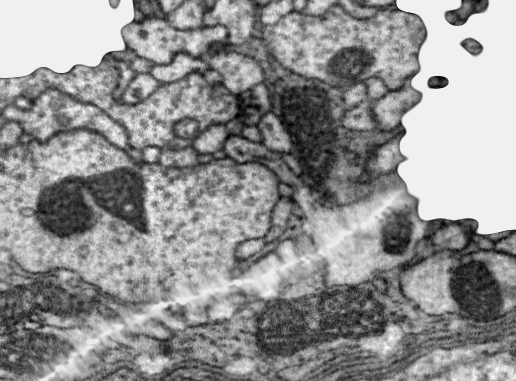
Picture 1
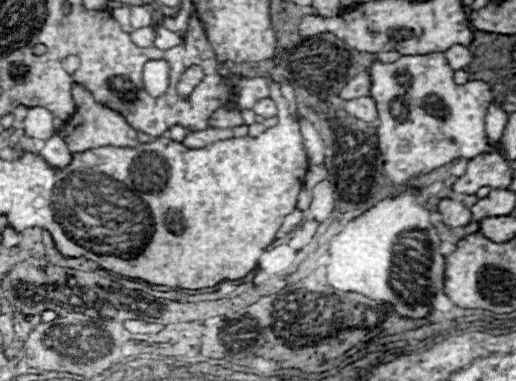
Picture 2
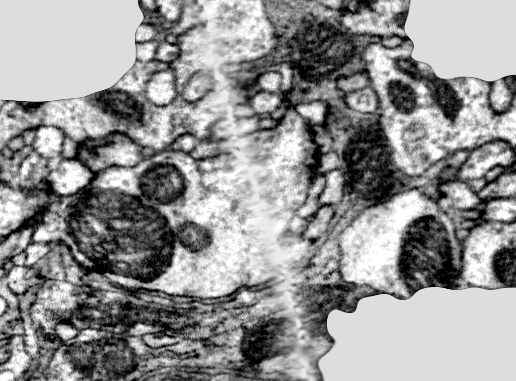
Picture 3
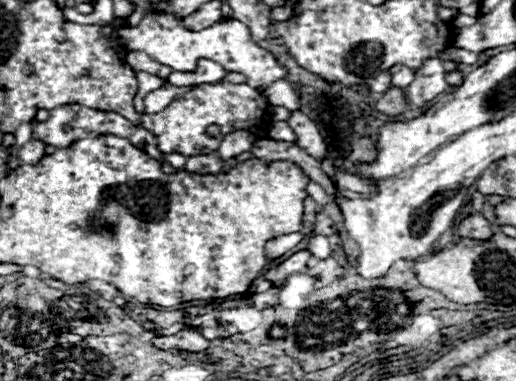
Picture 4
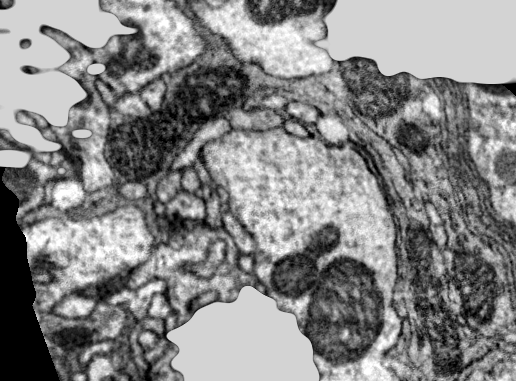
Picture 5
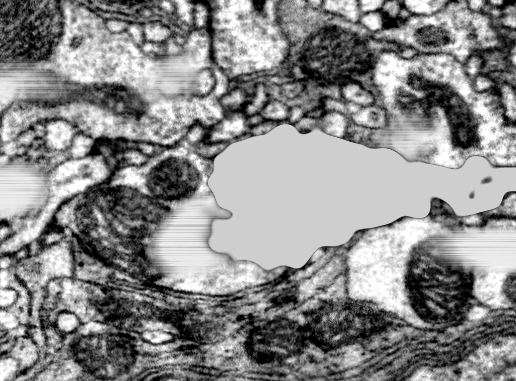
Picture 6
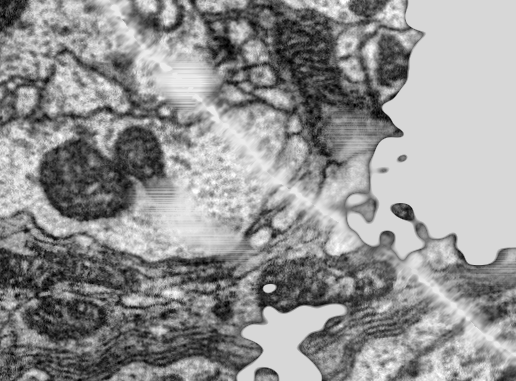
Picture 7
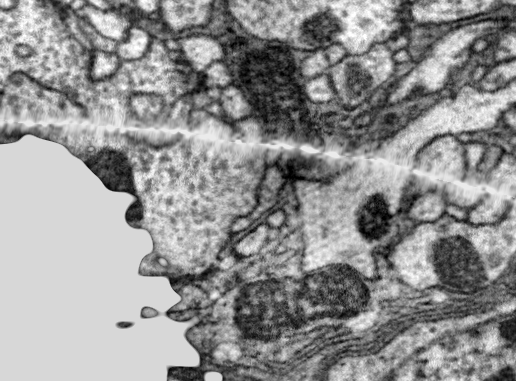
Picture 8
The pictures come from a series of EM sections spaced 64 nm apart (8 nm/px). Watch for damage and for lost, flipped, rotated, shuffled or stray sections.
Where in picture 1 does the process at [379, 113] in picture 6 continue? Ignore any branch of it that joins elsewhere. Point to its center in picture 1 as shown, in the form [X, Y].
[360, 118]

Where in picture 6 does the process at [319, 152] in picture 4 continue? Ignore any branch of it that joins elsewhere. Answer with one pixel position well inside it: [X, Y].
[275, 111]

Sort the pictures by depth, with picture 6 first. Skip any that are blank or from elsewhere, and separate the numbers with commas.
6, 3, 2, 5, 7, 8, 1, 4

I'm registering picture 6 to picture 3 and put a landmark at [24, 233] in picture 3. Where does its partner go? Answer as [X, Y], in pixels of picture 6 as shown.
[30, 226]

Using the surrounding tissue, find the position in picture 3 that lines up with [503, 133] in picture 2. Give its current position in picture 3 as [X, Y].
[508, 115]

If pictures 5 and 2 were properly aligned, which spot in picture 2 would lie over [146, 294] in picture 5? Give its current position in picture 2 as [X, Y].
[181, 30]

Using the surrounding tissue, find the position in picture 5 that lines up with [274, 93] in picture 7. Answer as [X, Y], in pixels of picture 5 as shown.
[200, 156]

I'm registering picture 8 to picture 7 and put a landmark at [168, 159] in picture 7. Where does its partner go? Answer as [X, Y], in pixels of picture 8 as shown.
[140, 181]

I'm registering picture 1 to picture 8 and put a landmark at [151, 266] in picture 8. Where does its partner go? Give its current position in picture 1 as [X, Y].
[160, 285]

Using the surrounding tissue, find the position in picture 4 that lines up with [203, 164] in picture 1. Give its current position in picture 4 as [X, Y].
[231, 165]

